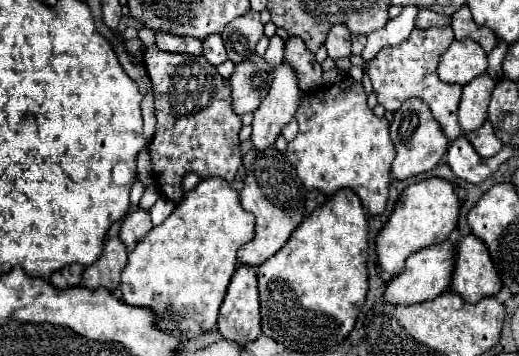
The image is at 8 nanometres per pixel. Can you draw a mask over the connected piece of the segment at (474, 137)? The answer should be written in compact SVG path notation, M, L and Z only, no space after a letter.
M489 120L479 130L473 130L469 134L465 134L465 138L471 142L471 146L475 148L475 152L481 158L491 158L503 148L501 140L497 140L497 136L493 134L493 126L491 126Z

